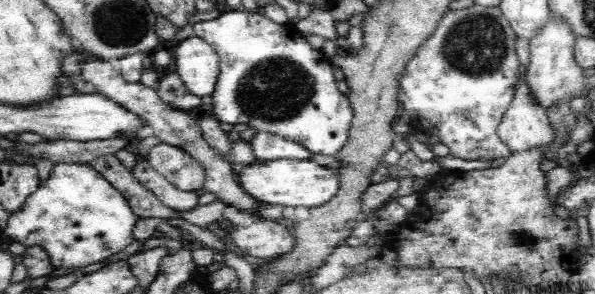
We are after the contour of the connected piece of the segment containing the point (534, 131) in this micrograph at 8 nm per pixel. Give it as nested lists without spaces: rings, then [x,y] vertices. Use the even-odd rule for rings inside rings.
[[[519,64],[512,88],[513,99],[502,115],[498,127],[500,140],[509,148],[510,153],[522,151],[523,148],[531,148],[537,144],[546,144],[554,138],[554,133],[552,133],[546,117],[547,109],[544,108],[543,104],[537,102],[535,96],[531,94],[527,78],[521,73],[524,71],[527,72],[527,68]]]

